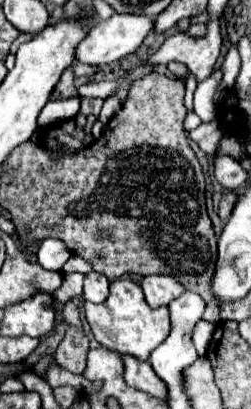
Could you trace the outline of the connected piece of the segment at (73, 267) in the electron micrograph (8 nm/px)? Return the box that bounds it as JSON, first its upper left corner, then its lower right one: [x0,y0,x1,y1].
[63,255,93,275]

